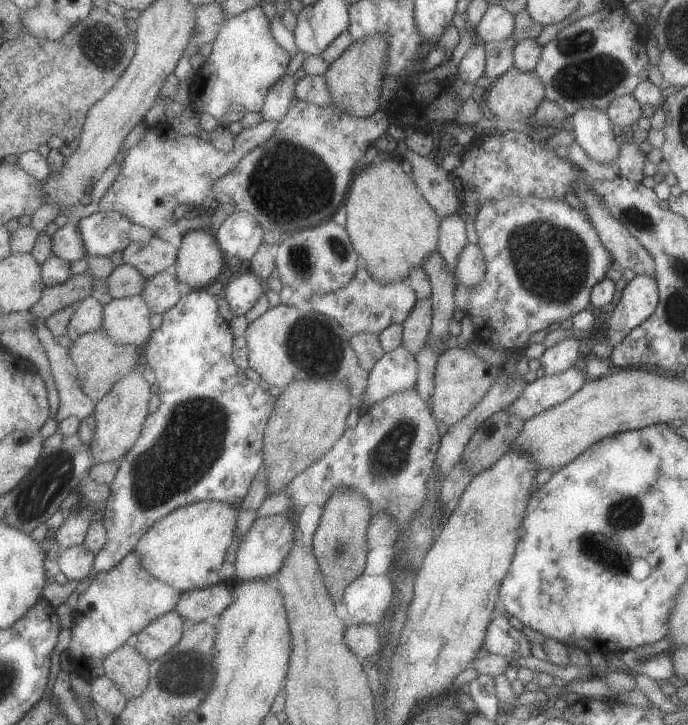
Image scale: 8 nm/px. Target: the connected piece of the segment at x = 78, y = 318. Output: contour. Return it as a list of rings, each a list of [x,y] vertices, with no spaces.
[[[95,296],[87,298],[78,307],[68,332],[74,341],[84,334],[104,329],[106,324],[106,305]]]

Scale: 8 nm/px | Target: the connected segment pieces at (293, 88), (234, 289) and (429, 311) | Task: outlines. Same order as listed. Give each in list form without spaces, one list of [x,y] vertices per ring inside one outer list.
[[[286,74],[280,82],[277,82],[270,91],[264,110],[260,113],[264,120],[282,122],[292,108],[292,103],[297,98],[297,88],[300,79],[295,74]]]
[[[251,271],[232,281],[225,292],[233,312],[237,316],[247,315],[262,300],[262,294],[267,293],[266,283]]]
[[[431,298],[416,300],[416,306],[410,312],[410,316],[403,322],[404,345],[410,354],[418,356],[422,348],[429,342],[432,326],[433,306]]]

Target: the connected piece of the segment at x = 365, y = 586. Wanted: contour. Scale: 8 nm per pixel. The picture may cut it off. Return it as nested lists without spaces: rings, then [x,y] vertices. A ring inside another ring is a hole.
[[[364,574],[350,582],[344,593],[344,612],[354,625],[382,624],[394,600],[395,584],[388,576]]]

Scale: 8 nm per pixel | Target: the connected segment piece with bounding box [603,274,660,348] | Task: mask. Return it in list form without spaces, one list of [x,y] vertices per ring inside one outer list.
[[[636,275],[628,282],[620,302],[611,312],[609,326],[603,331],[603,339],[607,339],[613,348],[618,346],[634,328],[654,314],[658,302],[659,290],[655,277]]]

